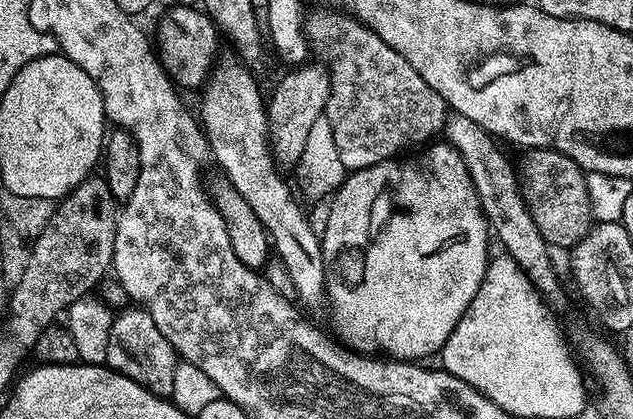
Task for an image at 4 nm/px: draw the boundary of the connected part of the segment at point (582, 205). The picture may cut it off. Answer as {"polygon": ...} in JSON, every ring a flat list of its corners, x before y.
{"polygon":[[532,149,526,156,527,158,523,161,523,169,521,165,521,184,523,198,533,215,533,223,537,223,537,231,541,231,548,246,554,247,556,250,559,248,570,251,585,239,585,235,593,224,587,173,577,162,569,159,569,155,558,153,556,149]]}

